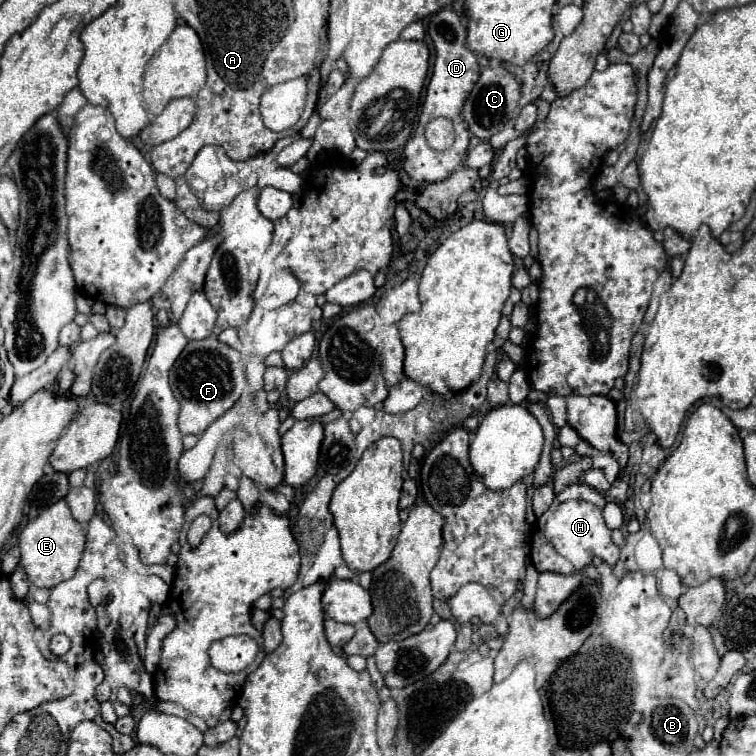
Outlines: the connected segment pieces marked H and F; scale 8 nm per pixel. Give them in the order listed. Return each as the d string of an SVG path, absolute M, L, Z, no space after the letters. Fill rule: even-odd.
M587 501L561 503L545 525L545 537L557 553L567 557L575 567L585 569L585 573L591 579L599 579L599 575L591 565L591 557L601 557L609 565L615 565L615 561L619 559L619 547L611 541L611 529L603 521L603 511Z
M215 335L207 339L193 339L185 345L183 353L177 357L169 373L169 383L175 399L181 405L179 429L183 435L201 435L211 421L221 417L227 409L235 405L247 387L247 373L243 373L241 353Z

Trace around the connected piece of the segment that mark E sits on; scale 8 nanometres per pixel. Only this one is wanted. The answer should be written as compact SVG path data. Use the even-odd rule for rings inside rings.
M57 501L51 507L43 509L37 519L29 521L27 527L19 535L19 547L21 547L21 567L27 573L31 585L35 587L47 587L53 589L65 579L71 579L83 547L85 547L85 531L83 527L71 517L71 511L65 501Z

